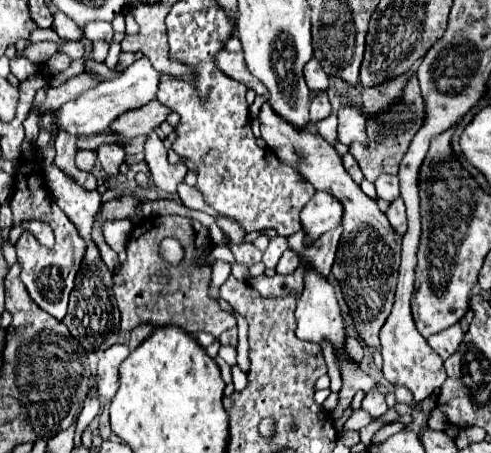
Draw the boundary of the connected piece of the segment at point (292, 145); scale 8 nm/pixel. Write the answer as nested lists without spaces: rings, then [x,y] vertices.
[[[264,103],[260,107],[258,123],[260,123],[262,139],[268,143],[270,149],[276,151],[276,155],[282,163],[298,169],[300,175],[304,175],[316,189],[332,193],[344,205],[344,217],[342,217],[344,233],[340,237],[332,273],[342,287],[344,299],[350,307],[350,315],[356,321],[360,339],[372,353],[378,351],[380,349],[378,331],[380,331],[382,323],[388,319],[392,305],[394,305],[402,235],[398,235],[390,227],[386,215],[378,209],[376,201],[366,197],[366,193],[360,189],[360,185],[354,183],[354,179],[344,169],[340,155],[318,133],[316,125],[310,123],[304,129],[296,129],[294,125],[286,123],[284,119],[278,119],[278,115],[272,111],[272,107],[268,103]]]

